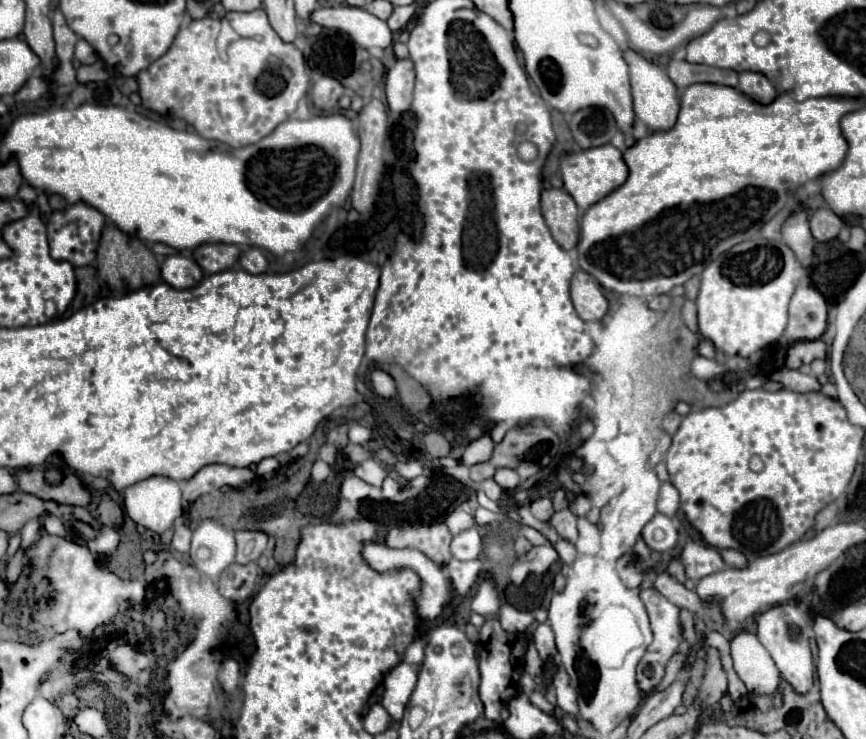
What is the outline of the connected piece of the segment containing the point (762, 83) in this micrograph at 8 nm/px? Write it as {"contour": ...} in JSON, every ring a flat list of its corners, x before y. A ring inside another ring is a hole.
{"contour":[[755,72,739,74,739,90,759,104,771,104,771,100,775,100,777,96,775,86,763,74,755,74]]}

